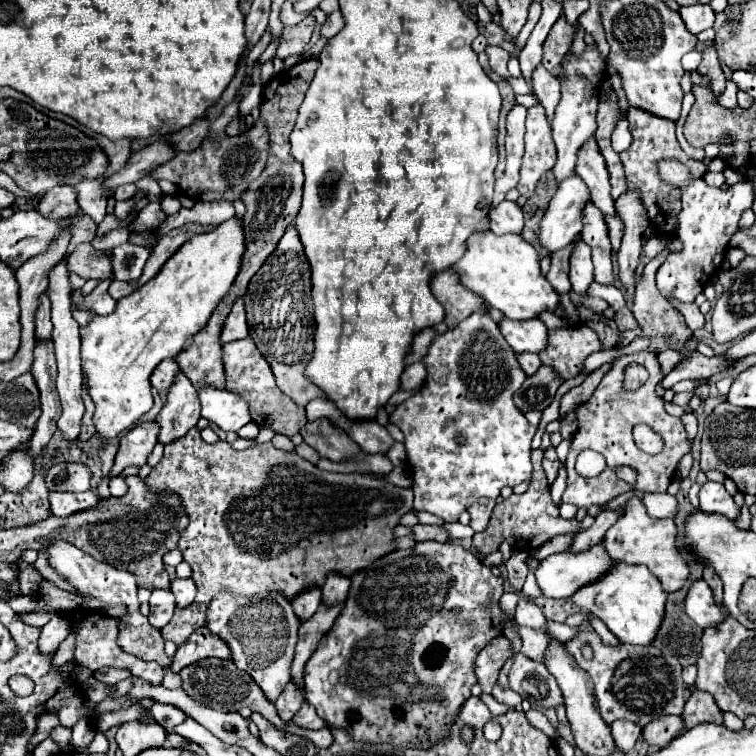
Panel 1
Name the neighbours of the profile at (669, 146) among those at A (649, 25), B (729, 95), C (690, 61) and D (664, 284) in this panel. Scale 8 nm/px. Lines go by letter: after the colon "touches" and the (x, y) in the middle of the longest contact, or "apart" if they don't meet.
A: touches (652, 114)
B: apart
C: apart
D: touches (680, 162)

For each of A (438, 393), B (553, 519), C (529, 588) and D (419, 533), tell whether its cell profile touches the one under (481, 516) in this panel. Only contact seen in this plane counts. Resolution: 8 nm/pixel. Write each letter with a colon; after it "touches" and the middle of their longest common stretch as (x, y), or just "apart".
A: touches (477, 498)
B: touches (488, 521)
C: apart
D: apart

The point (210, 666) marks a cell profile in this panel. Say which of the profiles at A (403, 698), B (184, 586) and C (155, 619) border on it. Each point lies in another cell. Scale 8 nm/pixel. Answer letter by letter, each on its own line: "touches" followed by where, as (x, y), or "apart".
A: touches (278, 713)
B: apart
C: apart

